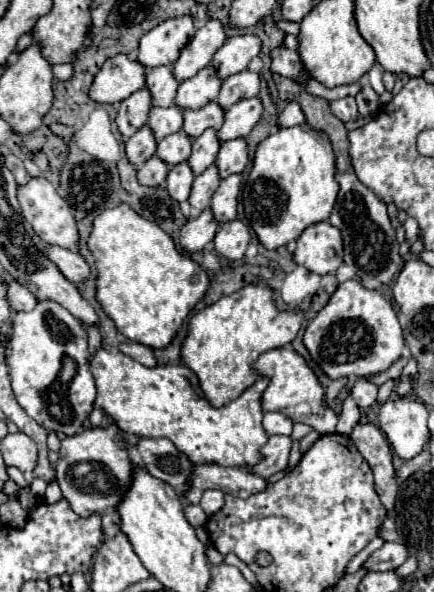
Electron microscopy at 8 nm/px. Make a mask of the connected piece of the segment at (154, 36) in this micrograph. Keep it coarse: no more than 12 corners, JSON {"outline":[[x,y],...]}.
{"outline":[[193,17],[163,21],[139,41],[143,67],[173,65],[195,35]]}

